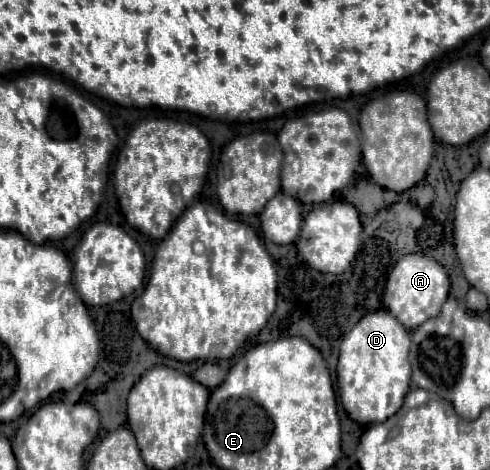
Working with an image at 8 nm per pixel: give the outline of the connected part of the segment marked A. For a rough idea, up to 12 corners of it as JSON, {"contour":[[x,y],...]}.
{"contour":[[409,253],[391,269],[383,305],[415,329],[439,315],[447,271]]}

